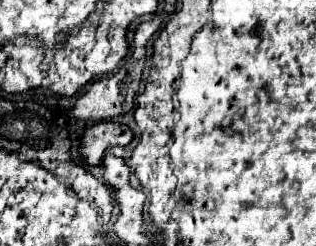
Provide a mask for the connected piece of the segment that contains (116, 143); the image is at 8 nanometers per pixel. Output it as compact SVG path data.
M101 121L85 131L79 151L87 165L101 165L105 151L113 147L125 147L133 137L135 133L127 125L121 125L117 121Z

